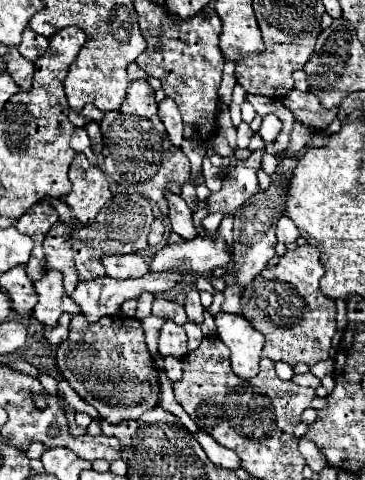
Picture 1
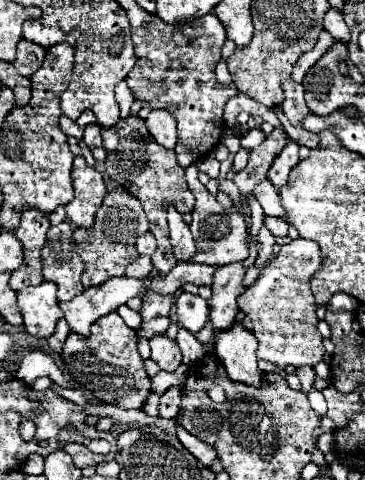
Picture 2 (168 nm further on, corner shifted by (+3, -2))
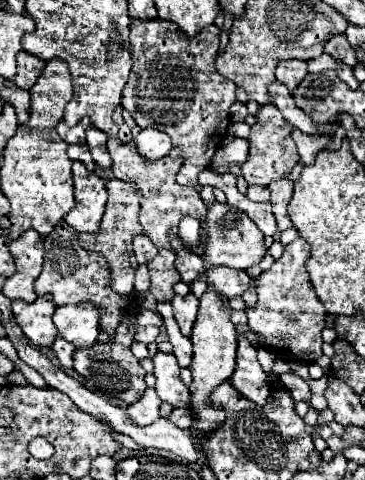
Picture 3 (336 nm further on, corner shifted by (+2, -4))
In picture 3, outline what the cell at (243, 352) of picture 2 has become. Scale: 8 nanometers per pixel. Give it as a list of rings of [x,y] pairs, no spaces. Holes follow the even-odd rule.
[[[239,335],[239,347],[237,347],[237,367],[231,377],[231,385],[245,395],[247,399],[255,401],[257,405],[263,405],[269,395],[269,381],[265,371],[261,369],[257,361],[257,347],[247,341],[245,335]]]

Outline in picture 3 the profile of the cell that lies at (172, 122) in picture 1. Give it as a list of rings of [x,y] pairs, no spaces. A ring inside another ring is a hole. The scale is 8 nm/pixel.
[[[147,127],[143,129],[137,137],[135,137],[135,143],[137,143],[137,149],[139,153],[143,153],[143,157],[155,161],[155,159],[161,159],[165,157],[171,149],[173,149],[173,143],[171,143],[171,137],[155,127]]]

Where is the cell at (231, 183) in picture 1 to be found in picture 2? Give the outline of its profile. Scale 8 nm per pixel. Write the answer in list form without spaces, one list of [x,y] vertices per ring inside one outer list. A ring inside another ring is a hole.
[[[274,129],[272,133],[266,135],[262,145],[258,145],[250,151],[248,167],[244,171],[236,173],[236,177],[234,177],[234,183],[242,195],[248,195],[252,191],[252,187],[256,187],[260,181],[266,179],[272,161],[280,155],[286,141],[288,141],[288,135],[284,133],[284,129]]]

